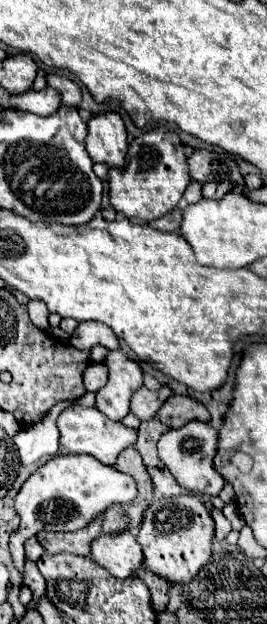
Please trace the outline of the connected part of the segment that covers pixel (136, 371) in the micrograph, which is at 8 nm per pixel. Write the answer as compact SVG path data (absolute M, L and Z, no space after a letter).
M111 350L103 364L109 370L107 384L97 392L97 408L111 420L121 420L129 414L131 396L143 386L141 366L119 350Z

